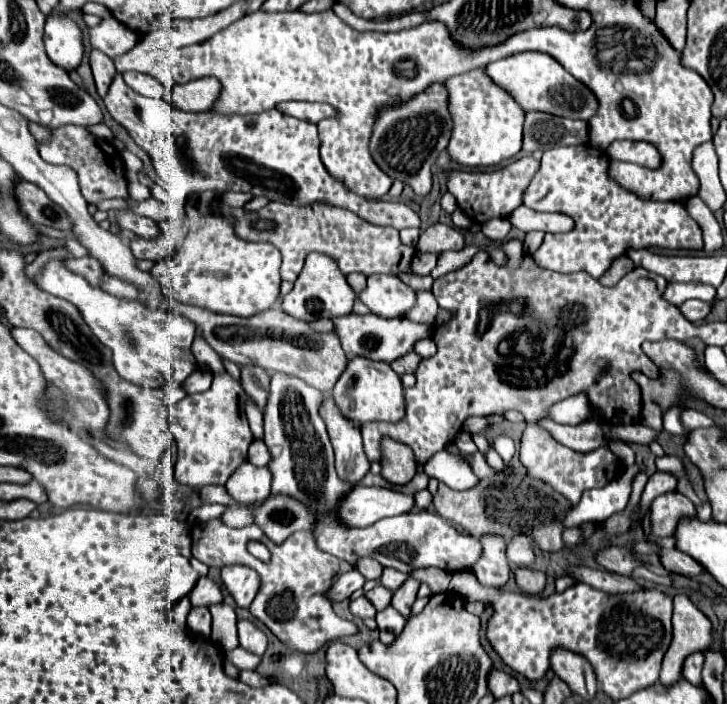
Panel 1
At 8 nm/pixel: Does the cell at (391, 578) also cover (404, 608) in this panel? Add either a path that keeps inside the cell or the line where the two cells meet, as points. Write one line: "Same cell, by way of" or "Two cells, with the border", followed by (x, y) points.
Two cells, with the border (393, 592), (409, 576)

